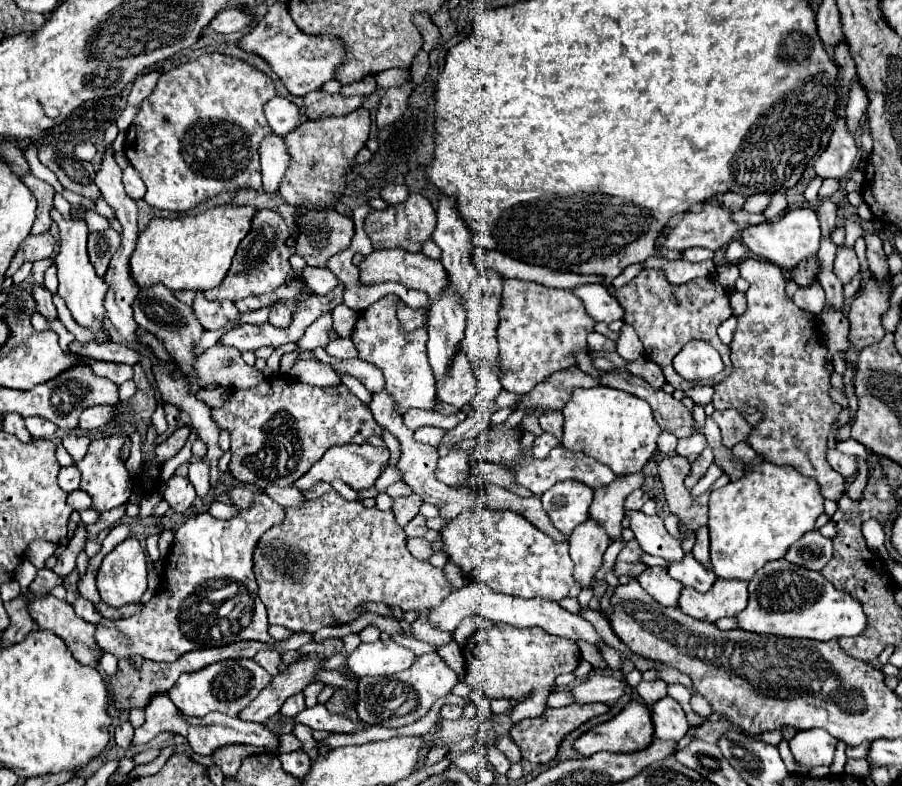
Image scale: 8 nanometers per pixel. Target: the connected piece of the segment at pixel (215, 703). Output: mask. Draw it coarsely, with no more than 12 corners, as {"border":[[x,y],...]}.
{"border":[[253,659],[183,673],[169,697],[183,715],[237,717],[271,675]]}

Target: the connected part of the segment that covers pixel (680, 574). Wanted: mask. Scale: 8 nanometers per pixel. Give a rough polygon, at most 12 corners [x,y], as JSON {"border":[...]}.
{"border":[[685,553],[667,571],[701,593],[717,579],[711,569]]}

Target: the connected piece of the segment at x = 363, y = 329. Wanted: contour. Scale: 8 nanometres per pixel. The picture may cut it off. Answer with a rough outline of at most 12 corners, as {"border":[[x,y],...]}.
{"border":[[397,295],[359,313],[353,343],[401,413],[433,409],[427,323],[403,331]]}

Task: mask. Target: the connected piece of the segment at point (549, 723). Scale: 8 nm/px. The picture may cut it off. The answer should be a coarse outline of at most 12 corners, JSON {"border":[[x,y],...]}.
{"border":[[605,703],[547,707],[513,725],[523,759],[549,763],[565,733],[609,711]]}

